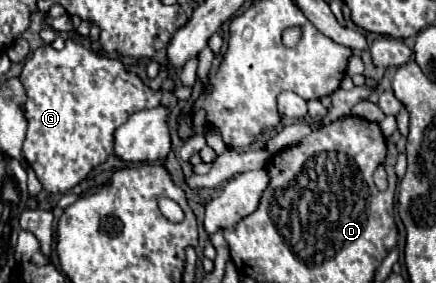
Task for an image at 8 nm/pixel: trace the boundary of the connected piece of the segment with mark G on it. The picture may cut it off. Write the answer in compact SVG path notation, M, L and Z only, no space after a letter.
M67 39L65 41L65 47L61 51L55 51L51 45L45 45L45 47L39 47L35 49L35 73L31 73L31 89L25 89L25 103L23 103L23 113L25 113L25 119L27 119L27 137L23 141L23 157L25 161L31 165L31 169L37 173L37 179L41 181L43 189L49 191L49 193L67 193L69 189L73 189L77 183L81 183L89 171L97 165L103 165L107 161L107 157L113 153L113 145L115 145L115 131L117 127L121 127L131 113L137 113L141 109L149 109L149 107L157 107L161 103L161 97L163 97L163 89L151 89L149 85L143 83L143 79L137 75L137 73L131 73L127 71L127 67L117 59L117 57L107 57L105 53L101 51L93 51L89 47L83 47L81 43L77 43L75 39Z

